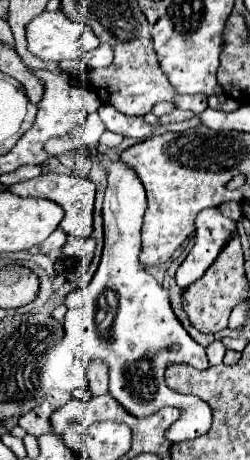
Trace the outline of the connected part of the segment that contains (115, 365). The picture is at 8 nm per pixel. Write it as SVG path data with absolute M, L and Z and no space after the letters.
M99 158L99 162L105 166L109 182L103 200L105 246L91 284L65 296L65 338L79 360L103 360L109 366L109 394L129 410L129 414L145 418L165 406L177 406L183 414L165 432L165 438L169 442L195 440L209 432L213 410L197 396L167 388L163 372L167 366L178 363L206 370L210 364L205 348L187 334L169 304L169 294L139 264L139 232L147 198L137 174L121 162L109 162L105 158Z

